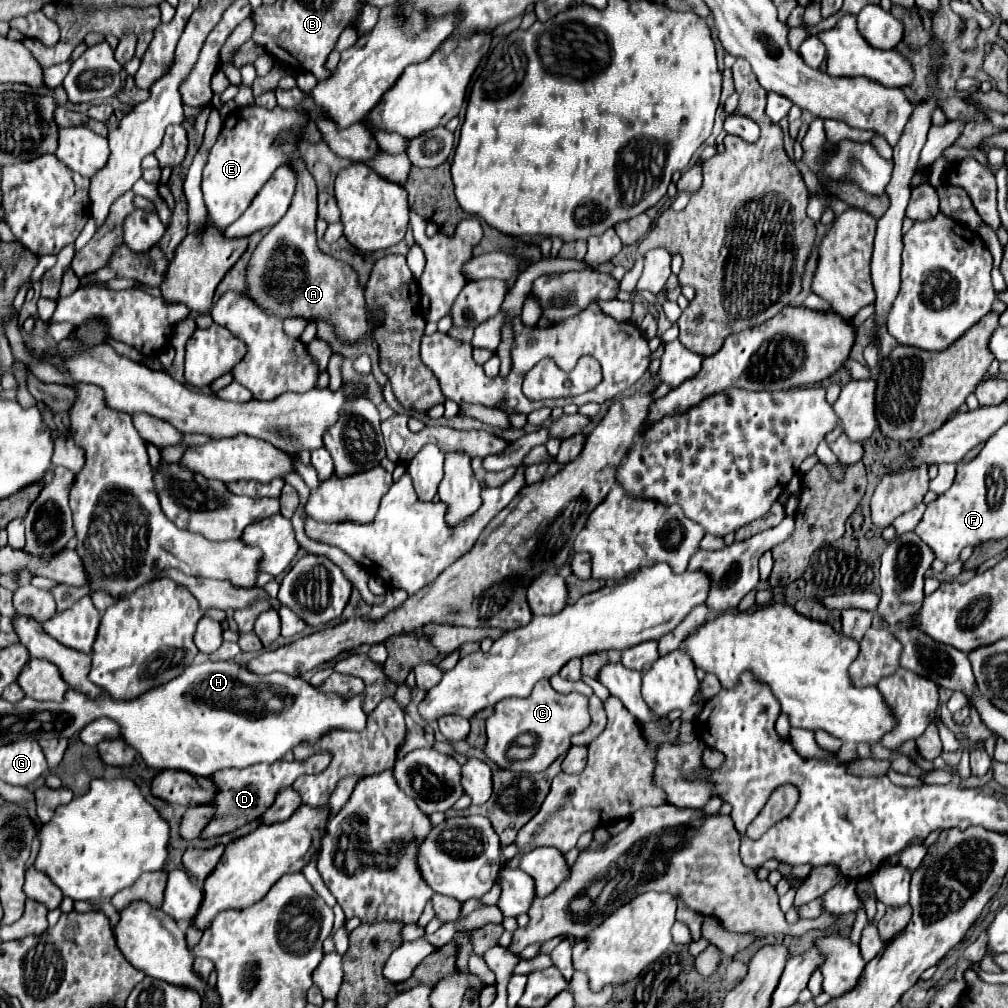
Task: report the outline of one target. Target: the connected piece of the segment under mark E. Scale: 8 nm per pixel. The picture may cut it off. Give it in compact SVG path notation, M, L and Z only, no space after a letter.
M238 108L228 114L224 128L208 154L208 162L202 170L201 190L208 216L214 226L228 228L234 220L242 216L246 206L250 206L252 198L260 192L264 182L274 174L274 170L290 160L290 156L276 144L278 138L286 132L292 132L300 138L302 128L308 124L308 118L298 110L282 110L282 108Z

